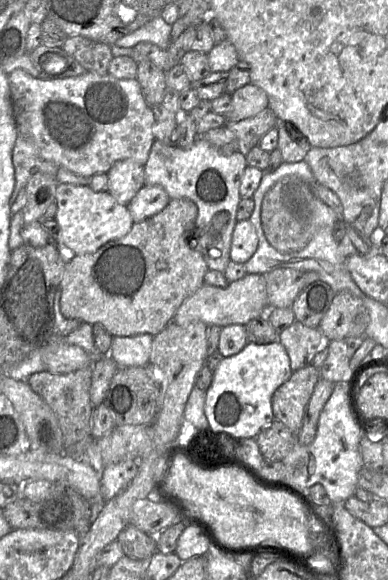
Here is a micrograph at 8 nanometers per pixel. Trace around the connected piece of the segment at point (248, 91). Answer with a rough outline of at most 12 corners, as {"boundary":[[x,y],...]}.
{"boundary":[[252,83],[232,94],[228,123],[268,107],[265,91]]}

